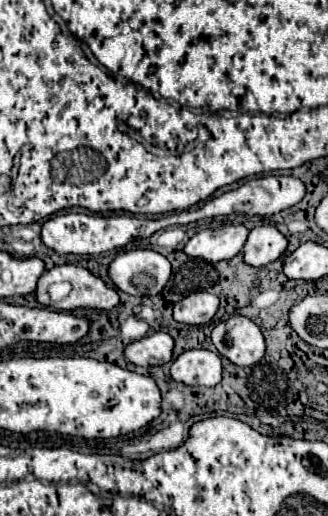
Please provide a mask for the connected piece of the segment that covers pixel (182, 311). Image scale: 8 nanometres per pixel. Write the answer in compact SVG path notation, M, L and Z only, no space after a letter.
M199 291L191 293L173 307L173 317L185 325L209 325L219 309L219 297Z

